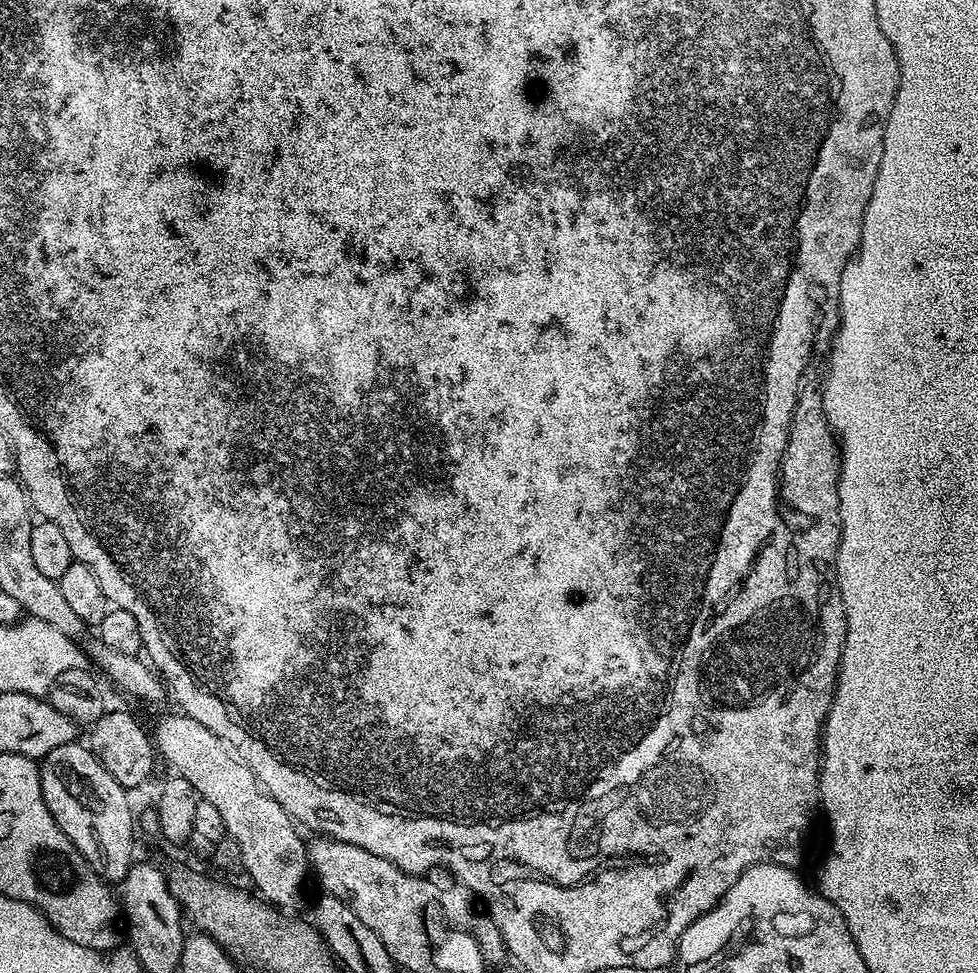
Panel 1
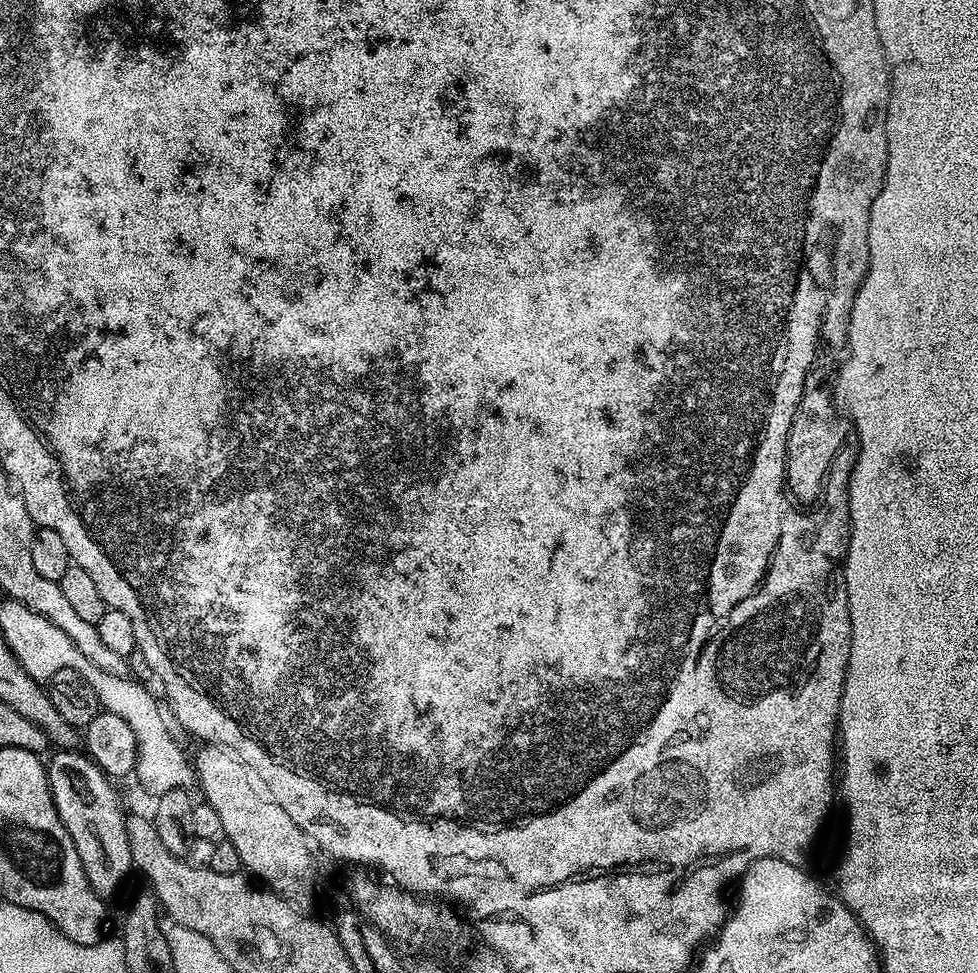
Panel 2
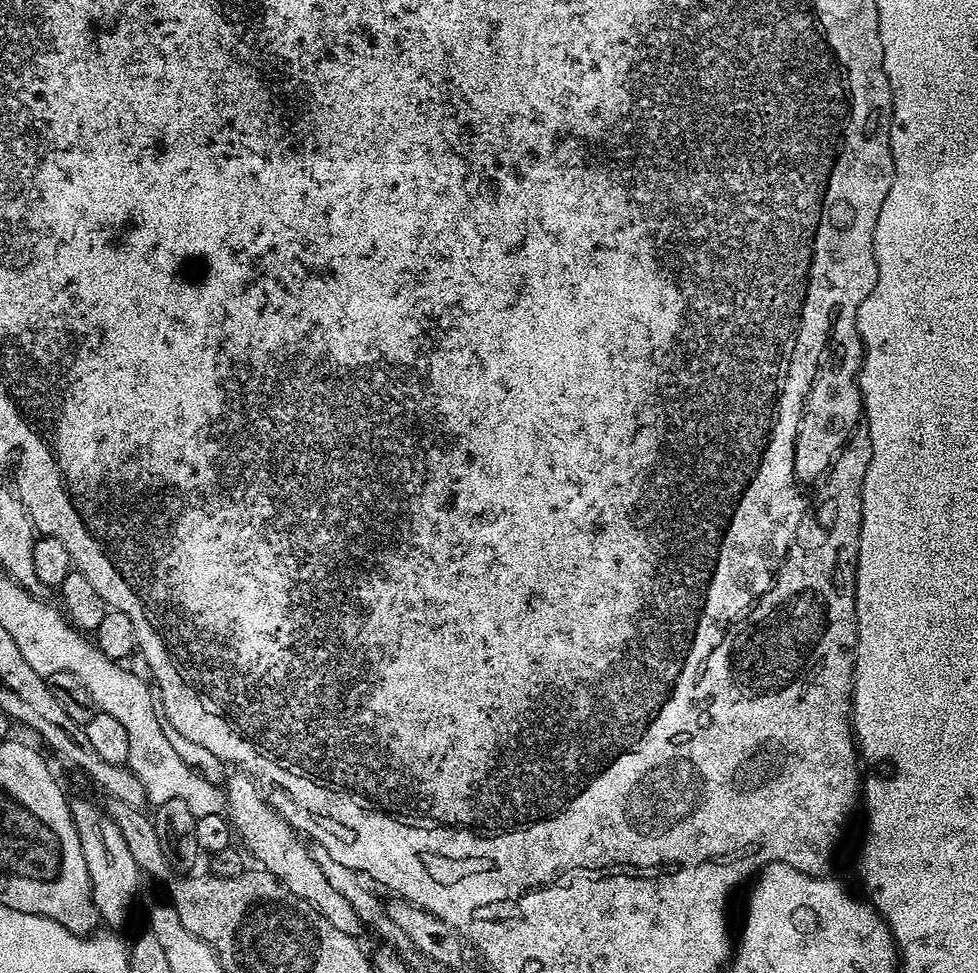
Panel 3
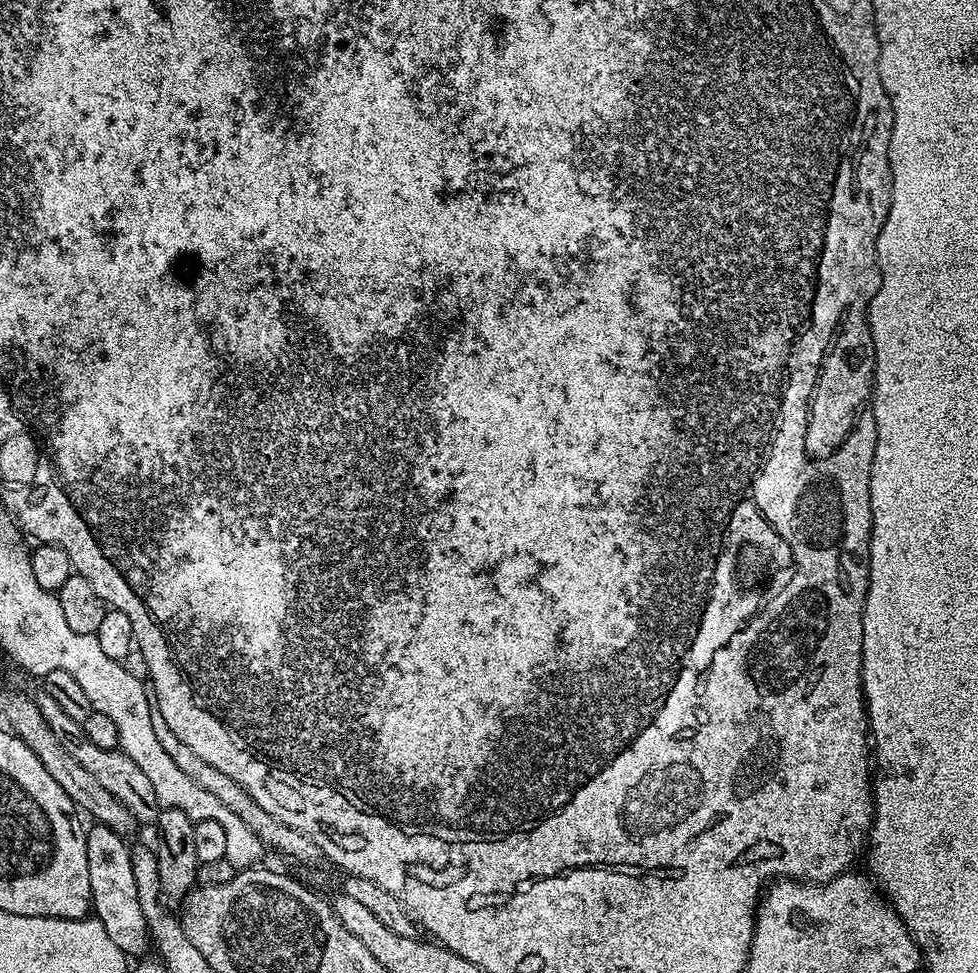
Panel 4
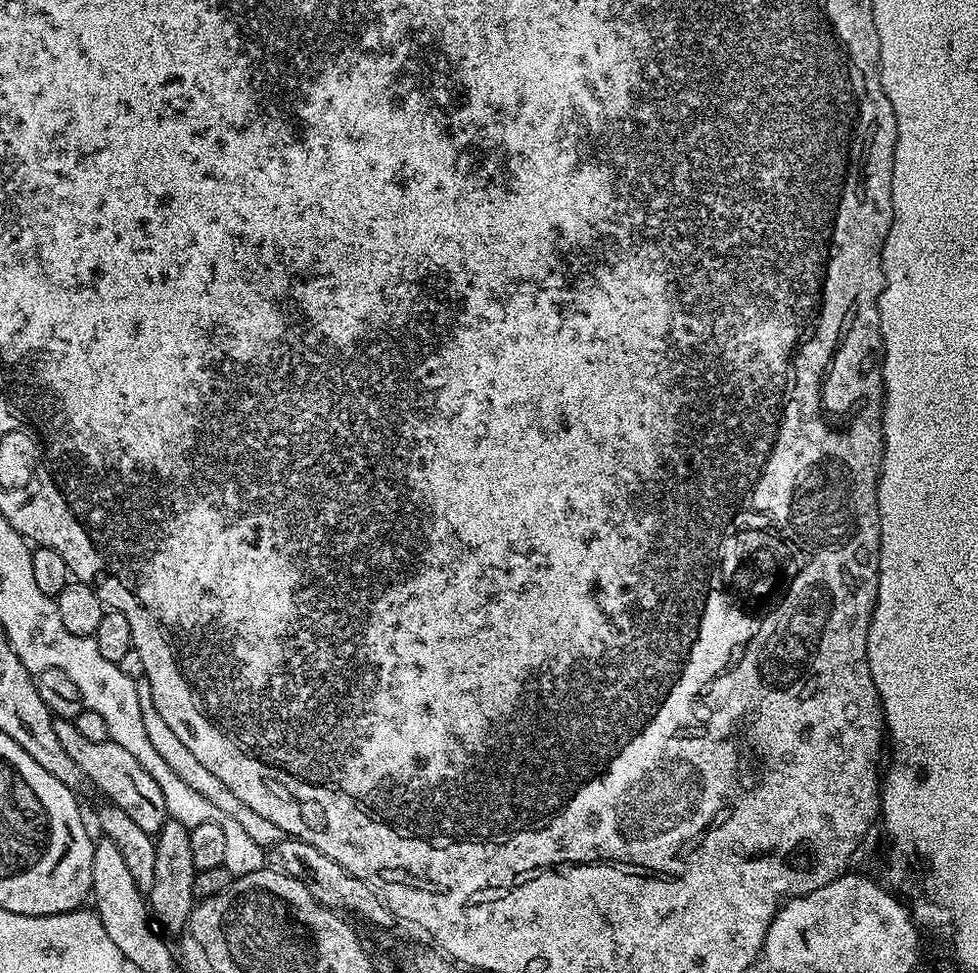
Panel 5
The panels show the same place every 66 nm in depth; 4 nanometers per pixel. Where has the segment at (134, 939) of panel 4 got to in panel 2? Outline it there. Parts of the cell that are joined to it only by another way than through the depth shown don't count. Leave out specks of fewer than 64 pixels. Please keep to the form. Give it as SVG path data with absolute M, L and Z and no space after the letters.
M60 750L57 756L47 761L48 785L54 806L58 810L58 818L62 826L70 834L70 838L76 844L78 858L82 858L82 866L86 870L86 878L92 889L101 894L116 892L124 884L128 875L133 875L132 855L130 854L130 842L126 834L125 809L120 809L120 796L112 789L113 781L104 775L104 772L92 757L80 750Z

